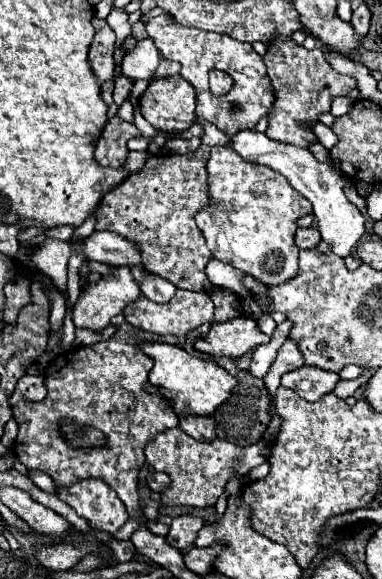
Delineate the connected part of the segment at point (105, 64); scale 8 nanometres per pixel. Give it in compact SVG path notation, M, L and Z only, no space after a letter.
M93 18L95 26L95 38L89 48L89 62L93 68L93 74L99 78L99 82L113 80L113 48L115 48L115 32L109 28L105 20Z

